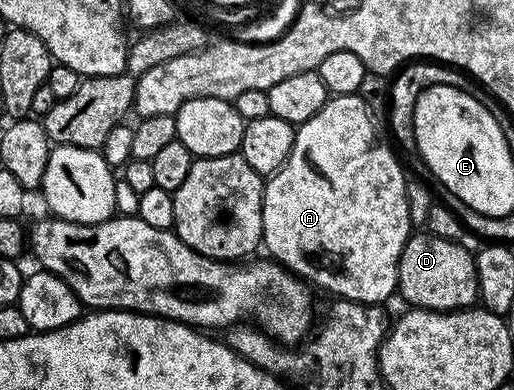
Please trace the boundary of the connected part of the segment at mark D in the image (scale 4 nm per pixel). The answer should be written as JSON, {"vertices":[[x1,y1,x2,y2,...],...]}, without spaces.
{"vertices":[[429,234,411,235,402,247,398,259,397,291,407,300,407,305,416,308,427,308,433,312,456,312,459,308,469,308,478,300,478,279,476,278,475,253,469,252,466,244,458,244,454,240,445,240]]}

